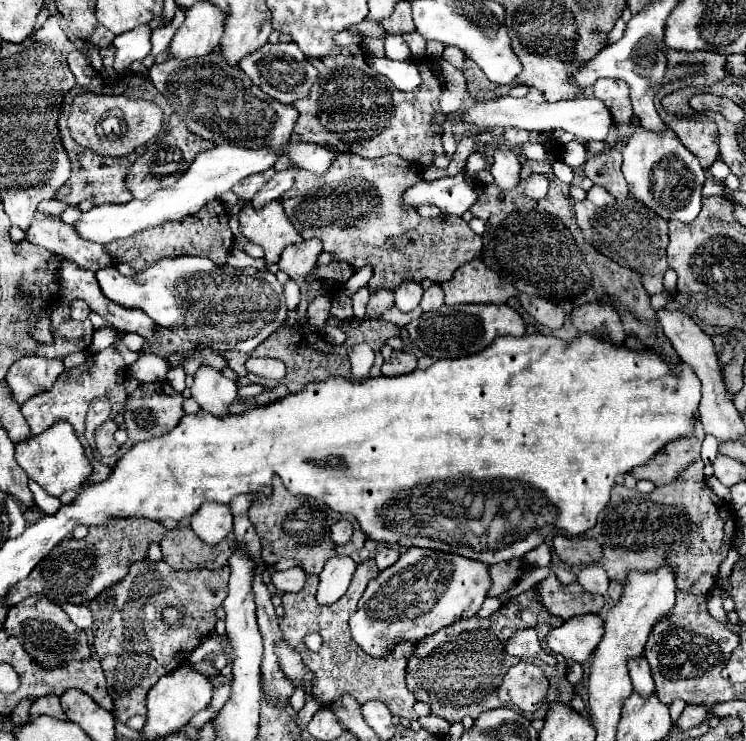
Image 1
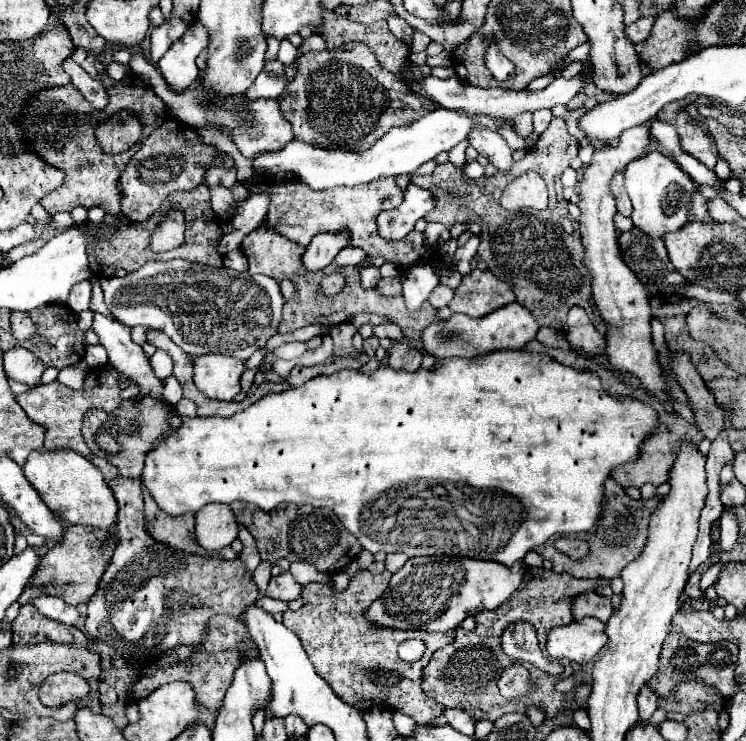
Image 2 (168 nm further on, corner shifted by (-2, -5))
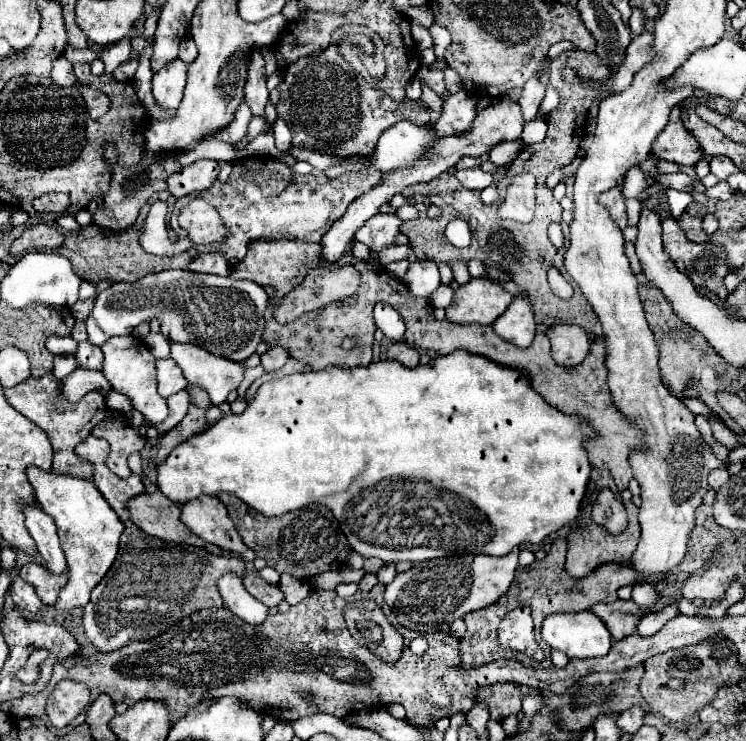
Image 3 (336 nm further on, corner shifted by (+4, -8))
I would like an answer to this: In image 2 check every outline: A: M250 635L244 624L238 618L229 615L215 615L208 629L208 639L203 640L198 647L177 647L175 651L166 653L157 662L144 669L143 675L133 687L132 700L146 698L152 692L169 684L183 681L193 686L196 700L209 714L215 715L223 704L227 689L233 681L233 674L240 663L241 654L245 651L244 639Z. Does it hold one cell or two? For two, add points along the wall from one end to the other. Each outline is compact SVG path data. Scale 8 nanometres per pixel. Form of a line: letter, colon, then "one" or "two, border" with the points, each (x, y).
A: one

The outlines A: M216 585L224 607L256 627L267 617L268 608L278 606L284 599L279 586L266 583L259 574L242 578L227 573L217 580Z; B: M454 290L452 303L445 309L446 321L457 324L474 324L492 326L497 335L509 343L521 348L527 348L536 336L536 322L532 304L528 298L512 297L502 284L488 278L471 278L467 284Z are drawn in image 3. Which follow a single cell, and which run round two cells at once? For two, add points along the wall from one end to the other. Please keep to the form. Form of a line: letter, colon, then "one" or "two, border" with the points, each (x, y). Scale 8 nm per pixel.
A: two, border (243, 578), (244, 586), (267, 608)
B: two, border (513, 297), (506, 309), (492, 325)

